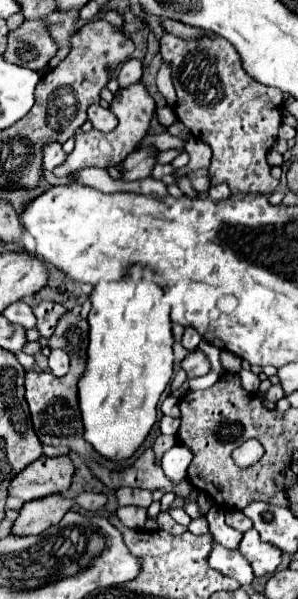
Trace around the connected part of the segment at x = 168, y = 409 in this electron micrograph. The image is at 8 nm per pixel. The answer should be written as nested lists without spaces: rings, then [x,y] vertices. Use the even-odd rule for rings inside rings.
[[[172,395],[170,397],[166,397],[164,399],[164,403],[162,403],[162,413],[164,415],[170,415],[170,417],[178,417],[180,419],[180,407],[178,407],[178,399],[174,399]]]

